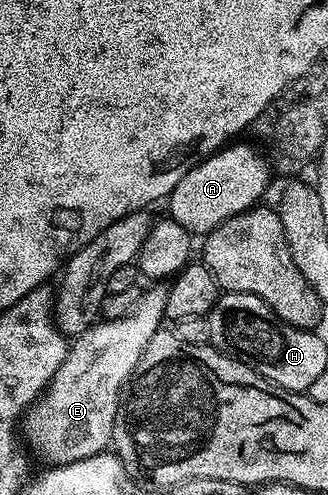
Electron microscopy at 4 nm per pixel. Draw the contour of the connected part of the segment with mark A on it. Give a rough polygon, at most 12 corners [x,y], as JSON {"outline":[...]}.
{"outline":[[224,146],[171,191],[170,219],[196,237],[256,207],[268,161]]}

